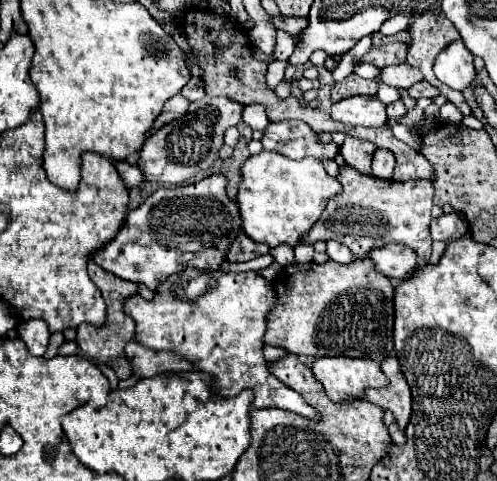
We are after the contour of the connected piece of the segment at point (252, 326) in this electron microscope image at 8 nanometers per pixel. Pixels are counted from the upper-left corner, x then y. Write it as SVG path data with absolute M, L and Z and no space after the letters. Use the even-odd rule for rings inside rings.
M187 270L169 276L155 290L153 300L145 300L139 294L123 300L123 310L135 320L135 340L151 350L179 352L199 372L213 378L211 390L221 398L231 398L245 388L255 392L253 408L281 408L299 416L319 420L319 412L309 406L301 394L281 384L267 372L267 360L263 358L263 334L265 316L275 304L275 290L257 272L225 274L213 270ZM211 274L211 286L195 300L185 298L185 288L191 278ZM257 366L257 386L249 384L249 370Z

